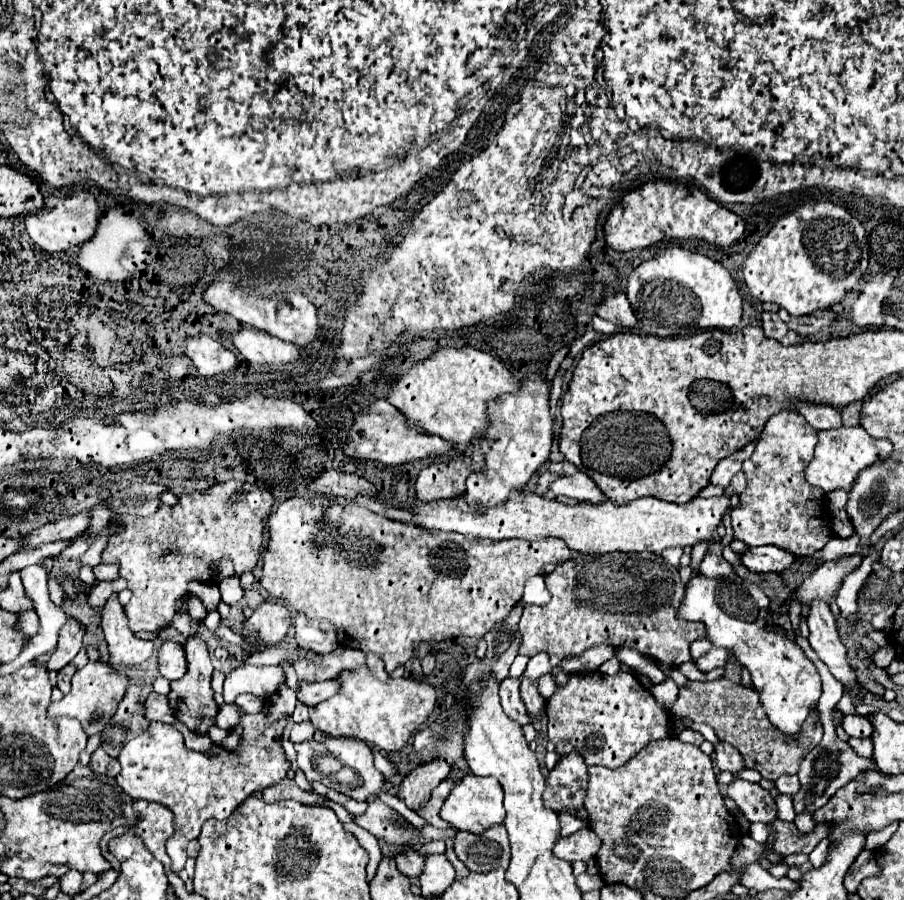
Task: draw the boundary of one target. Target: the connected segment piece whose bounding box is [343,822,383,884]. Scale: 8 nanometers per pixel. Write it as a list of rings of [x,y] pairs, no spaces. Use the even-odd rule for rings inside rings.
[[[354,822],[345,823],[343,826],[345,830],[351,832],[357,838],[361,846],[369,854],[369,862],[366,866],[367,883],[369,884],[373,876],[375,876],[380,860],[383,858],[379,842],[375,836],[357,826]]]

